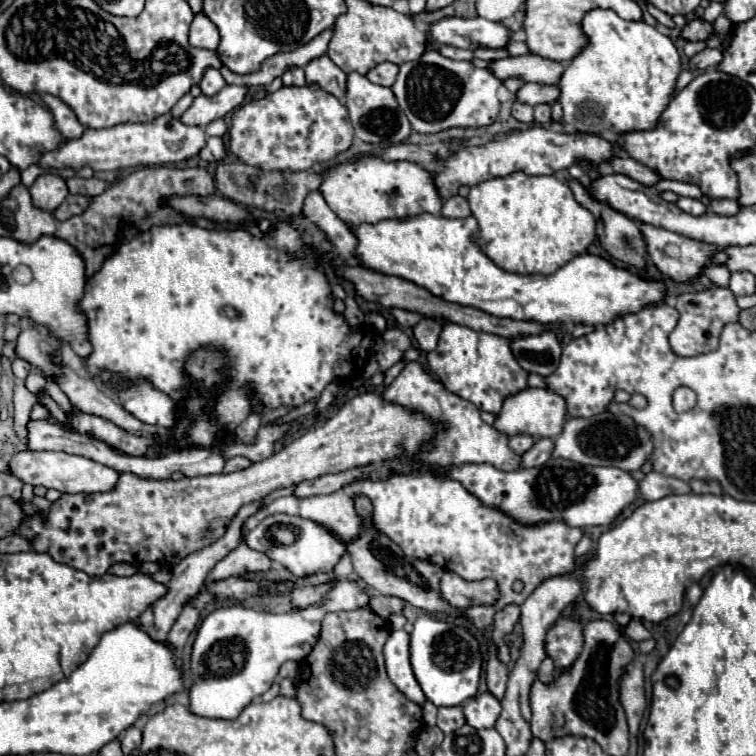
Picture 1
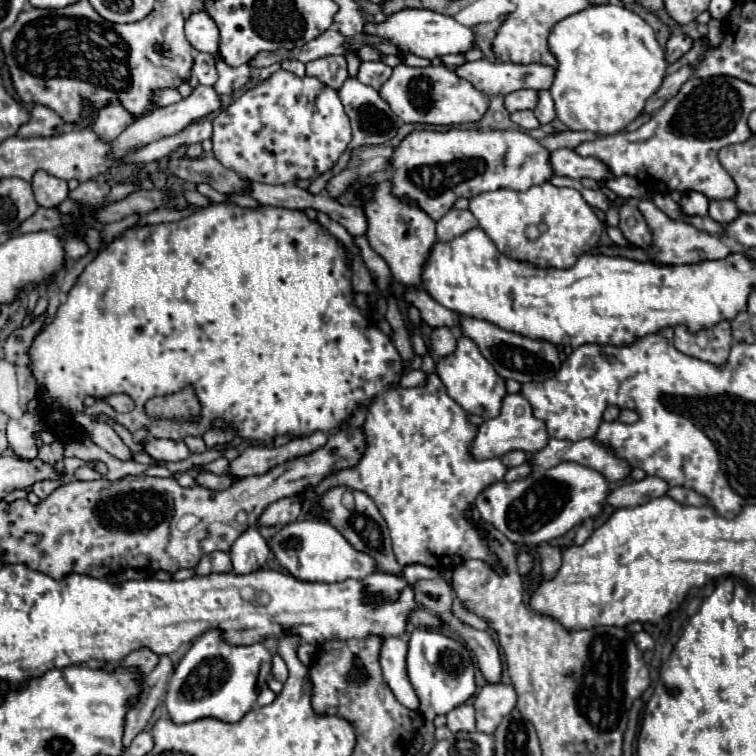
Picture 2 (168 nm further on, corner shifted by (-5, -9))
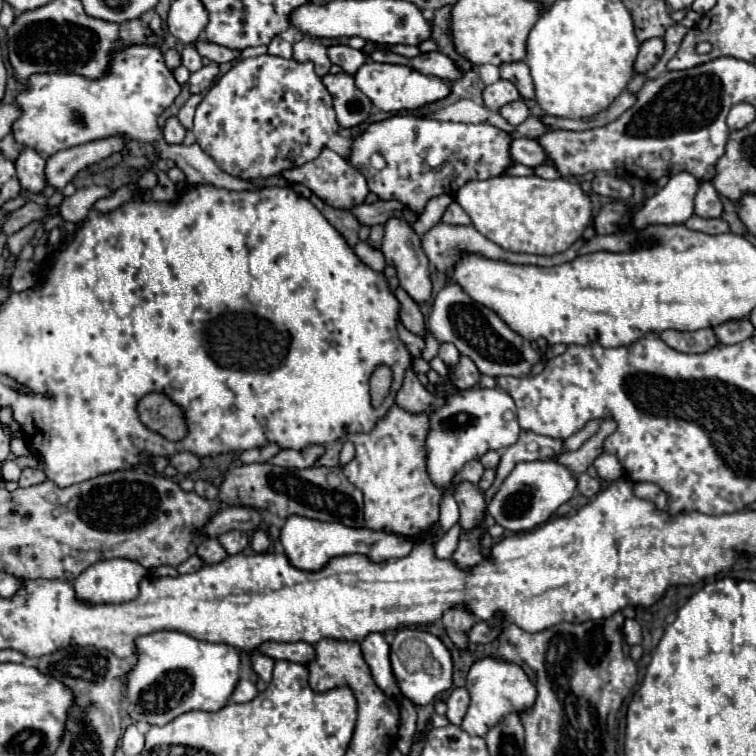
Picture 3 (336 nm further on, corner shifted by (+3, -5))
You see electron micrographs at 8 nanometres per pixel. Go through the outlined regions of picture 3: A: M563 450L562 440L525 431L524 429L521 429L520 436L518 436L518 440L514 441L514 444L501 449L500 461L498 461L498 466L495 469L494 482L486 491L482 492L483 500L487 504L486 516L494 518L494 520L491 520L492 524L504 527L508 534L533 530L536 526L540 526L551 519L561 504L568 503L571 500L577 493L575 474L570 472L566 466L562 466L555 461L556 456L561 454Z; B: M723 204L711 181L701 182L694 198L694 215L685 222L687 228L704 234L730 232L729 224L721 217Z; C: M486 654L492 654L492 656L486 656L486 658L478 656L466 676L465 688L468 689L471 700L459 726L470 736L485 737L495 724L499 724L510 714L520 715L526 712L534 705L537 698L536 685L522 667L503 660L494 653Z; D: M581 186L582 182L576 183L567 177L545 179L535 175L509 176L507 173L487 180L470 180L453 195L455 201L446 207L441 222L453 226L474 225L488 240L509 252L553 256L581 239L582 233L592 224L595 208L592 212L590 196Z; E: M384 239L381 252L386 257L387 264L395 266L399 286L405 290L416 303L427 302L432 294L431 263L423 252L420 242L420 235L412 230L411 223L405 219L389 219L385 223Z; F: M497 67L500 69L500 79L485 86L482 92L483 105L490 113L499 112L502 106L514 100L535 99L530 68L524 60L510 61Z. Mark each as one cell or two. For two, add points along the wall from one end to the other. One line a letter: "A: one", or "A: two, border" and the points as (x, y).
A: two, border (554, 459), (520, 461), (501, 482), (487, 505)
B: two, border (694, 215), (708, 218), (721, 217)
C: one
D: two, border (455, 200), (471, 219), (472, 224)
E: one
F: two, border (500, 79), (508, 79), (517, 89), (521, 98)

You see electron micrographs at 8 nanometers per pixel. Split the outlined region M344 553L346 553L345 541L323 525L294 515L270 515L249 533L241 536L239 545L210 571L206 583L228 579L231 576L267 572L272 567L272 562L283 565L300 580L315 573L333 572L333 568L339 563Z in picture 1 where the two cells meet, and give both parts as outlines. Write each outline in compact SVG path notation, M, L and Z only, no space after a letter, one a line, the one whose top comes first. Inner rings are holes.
M275 514L263 519L245 535L249 547L265 553L269 560L283 565L300 580L315 573L333 572L335 565L346 553L345 541L323 525L294 515Z
M245 535L241 536L240 543L221 559L208 575L206 583L228 579L231 576L247 576L267 572L272 567L272 560L265 553L260 553L249 547Z

